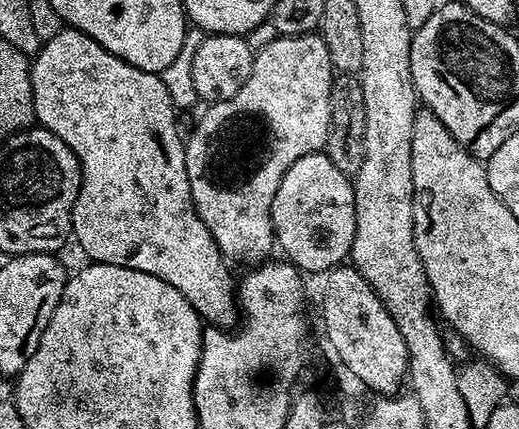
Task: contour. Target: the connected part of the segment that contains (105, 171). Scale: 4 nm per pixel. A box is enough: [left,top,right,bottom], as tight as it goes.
[30,26,240,330]

